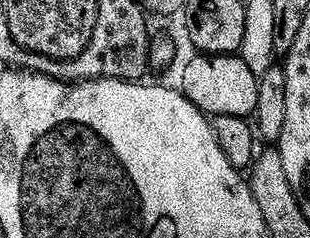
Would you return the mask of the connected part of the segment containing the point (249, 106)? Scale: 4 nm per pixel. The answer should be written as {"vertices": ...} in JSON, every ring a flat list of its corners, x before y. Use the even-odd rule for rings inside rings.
{"vertices":[[239,54,229,56,192,55,192,60,183,68,181,91,187,101,197,106,208,117,233,116,236,118,254,117,257,110,259,79]]}

